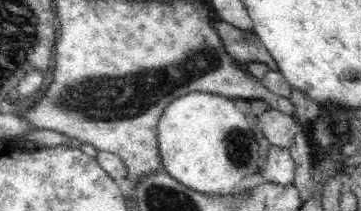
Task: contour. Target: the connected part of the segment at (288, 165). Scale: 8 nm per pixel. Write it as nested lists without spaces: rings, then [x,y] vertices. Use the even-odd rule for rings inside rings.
[[[273,144],[269,154],[267,154],[267,166],[260,168],[261,176],[267,182],[275,182],[275,184],[289,185],[293,183],[295,176],[295,163],[292,159],[290,149],[282,148]]]

